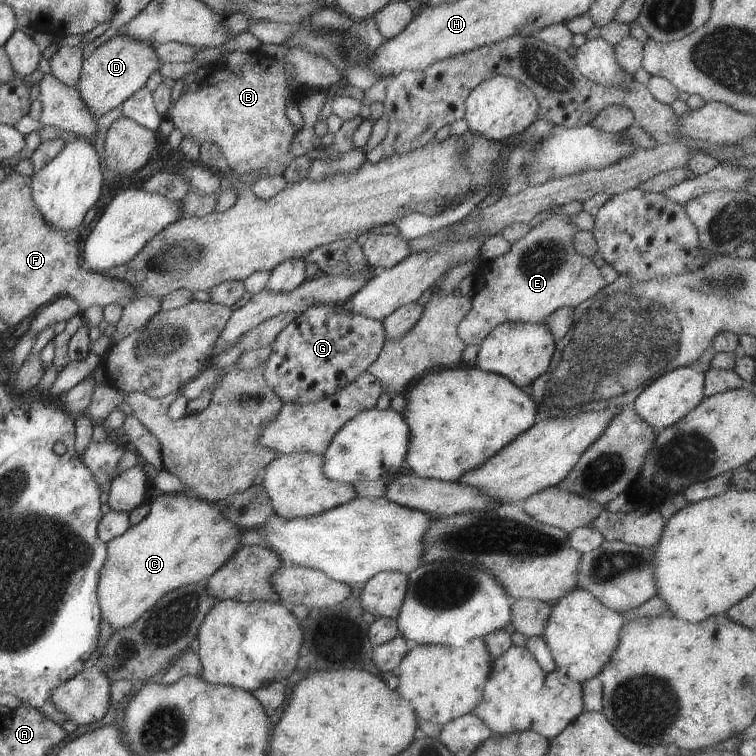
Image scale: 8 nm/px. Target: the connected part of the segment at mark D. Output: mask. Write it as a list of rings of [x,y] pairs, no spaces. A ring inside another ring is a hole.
[[[117,34],[83,62],[82,74],[75,87],[91,113],[99,118],[146,86],[150,74],[161,67],[154,45]]]

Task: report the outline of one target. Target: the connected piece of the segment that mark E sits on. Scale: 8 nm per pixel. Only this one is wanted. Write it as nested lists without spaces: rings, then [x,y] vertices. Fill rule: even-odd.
[[[553,214],[550,218],[543,220],[540,224],[530,229],[523,238],[510,245],[506,254],[492,260],[478,260],[474,266],[474,295],[473,305],[470,312],[460,321],[457,328],[458,336],[467,344],[482,344],[482,341],[503,322],[529,322],[545,323],[547,318],[559,308],[576,308],[582,305],[588,298],[606,286],[601,269],[597,268],[592,258],[580,254],[573,243],[573,237],[578,234],[578,227],[571,221],[570,217],[575,214]]]

